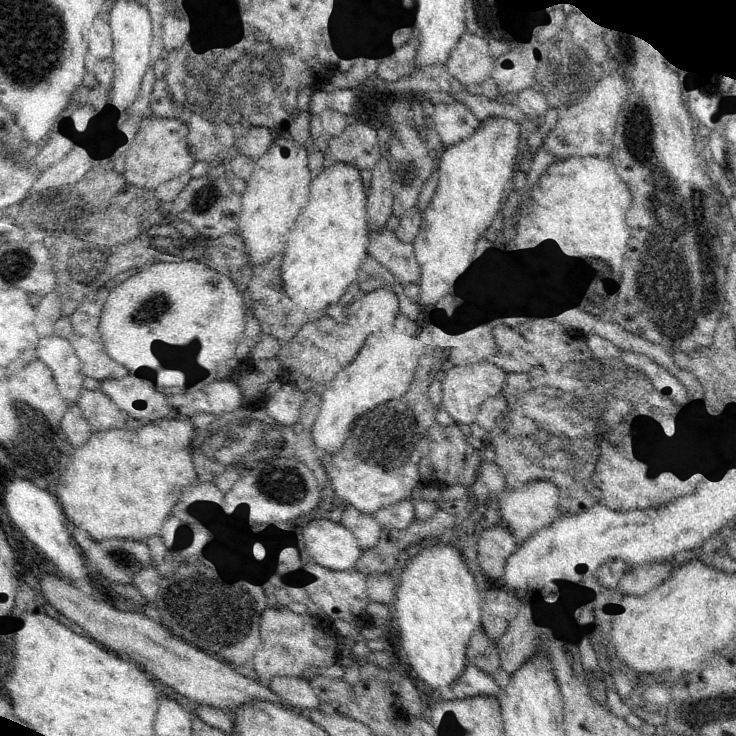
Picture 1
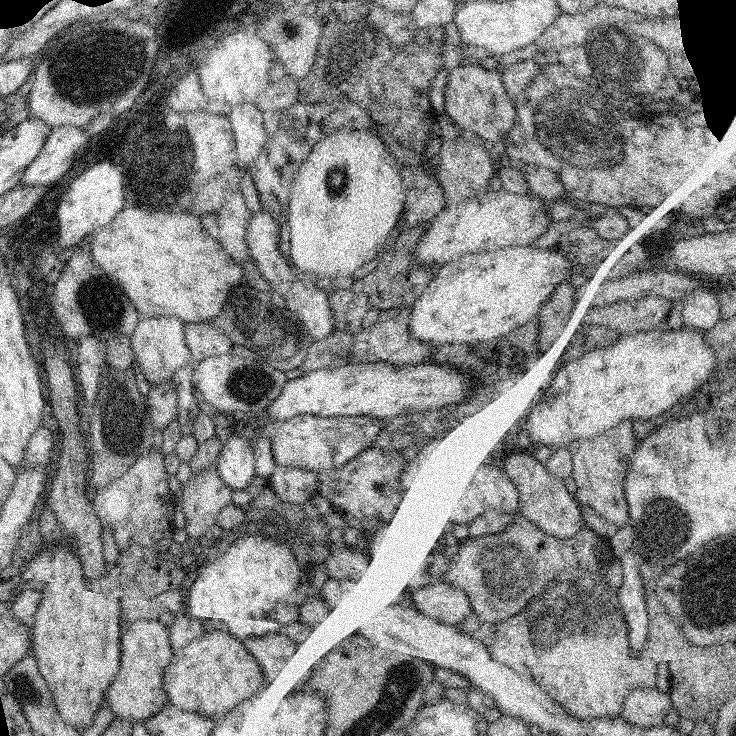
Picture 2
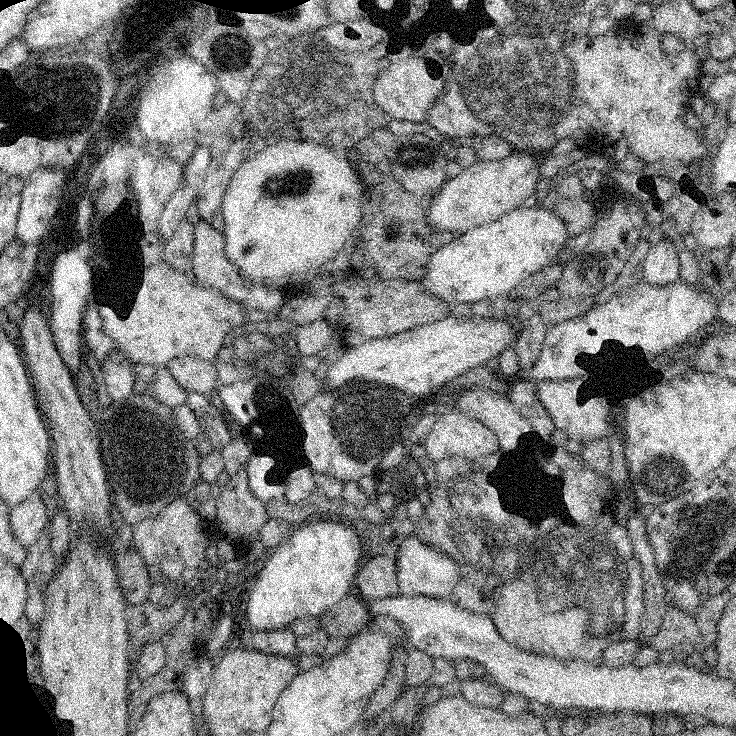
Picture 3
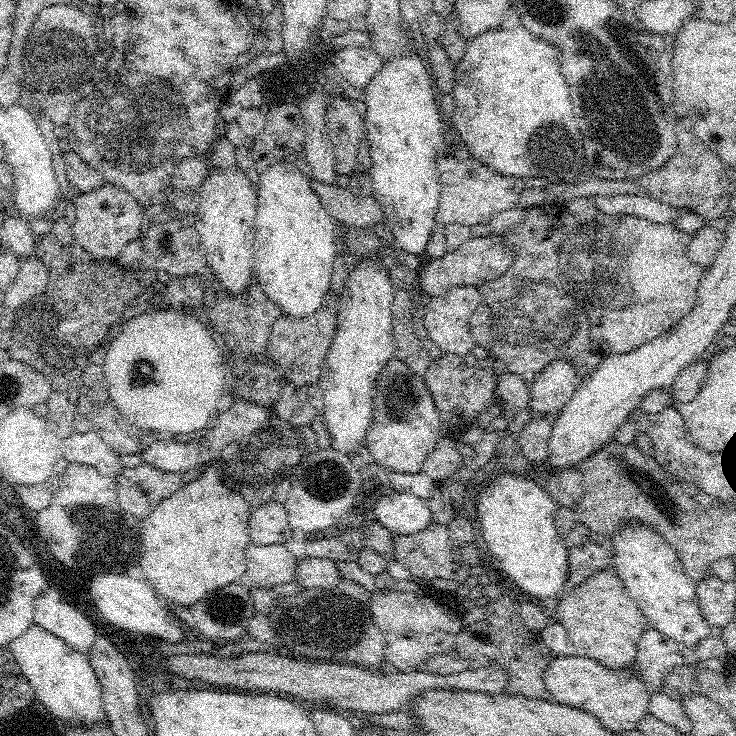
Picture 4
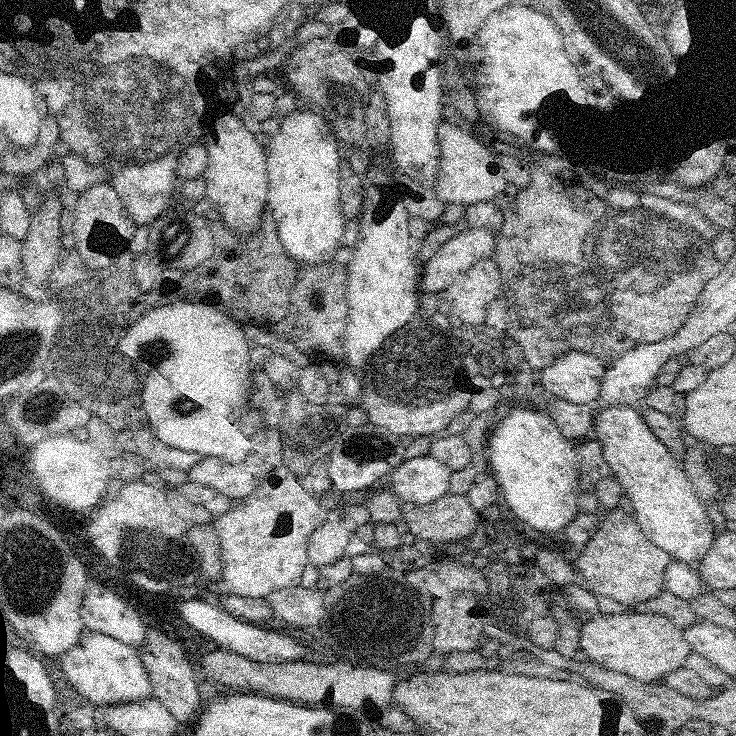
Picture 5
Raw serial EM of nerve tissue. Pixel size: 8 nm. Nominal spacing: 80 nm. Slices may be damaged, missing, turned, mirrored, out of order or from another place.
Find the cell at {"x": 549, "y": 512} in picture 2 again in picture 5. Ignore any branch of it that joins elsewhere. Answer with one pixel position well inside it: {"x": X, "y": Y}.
{"x": 456, "y": 258}

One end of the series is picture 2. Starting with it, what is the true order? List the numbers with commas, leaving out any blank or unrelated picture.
2, 4, 1, 3, 5

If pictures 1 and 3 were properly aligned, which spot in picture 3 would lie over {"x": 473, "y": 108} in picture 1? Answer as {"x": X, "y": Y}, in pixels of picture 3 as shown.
{"x": 682, "y": 270}

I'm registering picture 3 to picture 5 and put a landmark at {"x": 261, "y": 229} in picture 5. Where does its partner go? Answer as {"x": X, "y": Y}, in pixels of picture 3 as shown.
{"x": 458, "y": 223}

